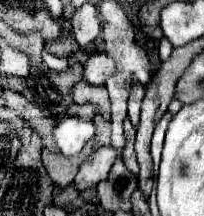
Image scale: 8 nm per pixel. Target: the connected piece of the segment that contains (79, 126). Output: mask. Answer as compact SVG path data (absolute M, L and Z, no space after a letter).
M66 117L54 127L54 141L62 155L78 155L84 145L94 137L94 123L80 121L78 117Z

